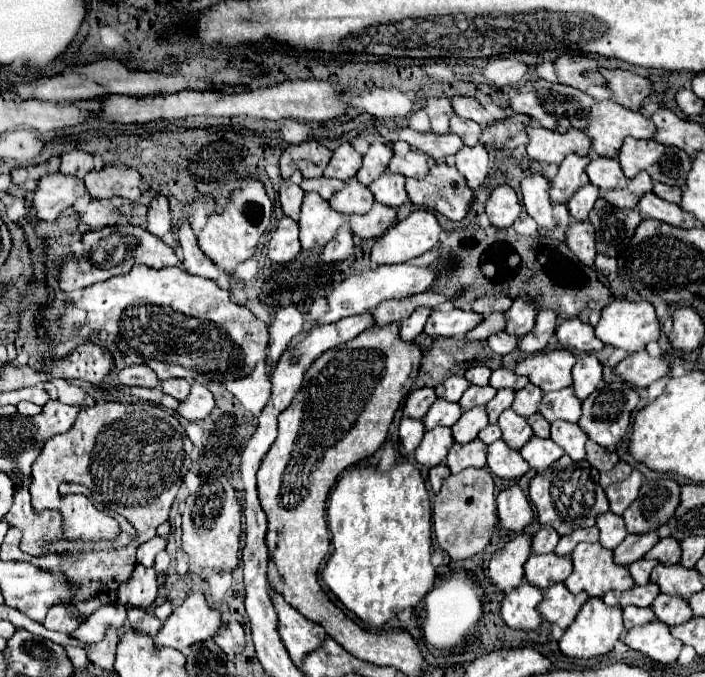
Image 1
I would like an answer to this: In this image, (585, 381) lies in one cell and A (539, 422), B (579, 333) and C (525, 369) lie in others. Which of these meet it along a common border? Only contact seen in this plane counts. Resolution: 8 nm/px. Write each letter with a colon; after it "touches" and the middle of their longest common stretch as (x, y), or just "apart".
A: apart
B: touches (590, 353)
C: touches (571, 372)

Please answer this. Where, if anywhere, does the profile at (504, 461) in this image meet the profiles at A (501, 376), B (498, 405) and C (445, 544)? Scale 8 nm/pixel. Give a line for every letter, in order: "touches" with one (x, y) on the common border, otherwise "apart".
A: apart
B: apart
C: touches (490, 472)

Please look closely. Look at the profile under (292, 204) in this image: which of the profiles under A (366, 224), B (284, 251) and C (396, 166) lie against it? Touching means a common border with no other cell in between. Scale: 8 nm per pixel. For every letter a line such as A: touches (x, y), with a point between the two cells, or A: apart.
A: apart
B: touches (291, 218)
C: apart

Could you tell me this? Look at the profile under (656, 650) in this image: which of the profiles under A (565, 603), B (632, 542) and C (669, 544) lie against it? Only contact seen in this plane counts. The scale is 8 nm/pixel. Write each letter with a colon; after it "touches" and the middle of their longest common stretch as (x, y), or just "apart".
A: apart
B: apart
C: apart

